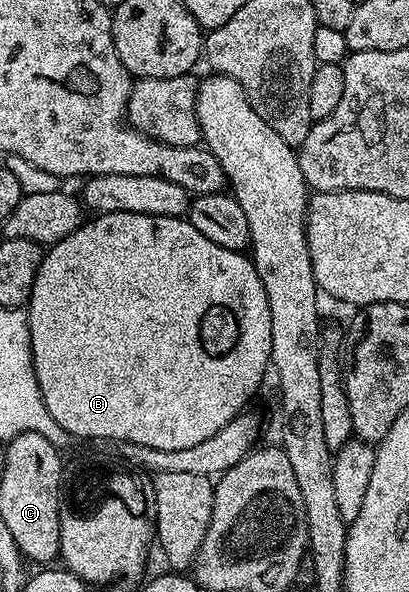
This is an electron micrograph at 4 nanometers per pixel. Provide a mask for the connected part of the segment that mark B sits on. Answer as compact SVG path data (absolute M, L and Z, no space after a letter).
M100 213L93 219L83 220L81 227L72 231L60 243L49 246L45 250L40 267L36 271L36 283L32 283L32 295L28 302L28 312L30 315L30 338L32 339L32 359L34 360L34 370L36 379L40 383L40 395L44 399L44 407L48 407L48 415L60 423L60 427L71 438L74 437L99 437L102 441L114 441L113 443L140 443L144 447L156 447L160 451L180 451L184 447L193 447L196 443L201 443L203 439L212 439L224 423L228 423L232 418L238 416L247 408L246 405L254 397L254 392L262 385L262 380L266 377L266 369L271 368L270 356L272 355L272 311L268 311L268 295L264 291L264 283L260 283L260 275L256 271L253 260L245 252L228 250L225 247L217 246L207 236L192 225L189 219L180 217L157 217L156 215L140 215L139 213Z

